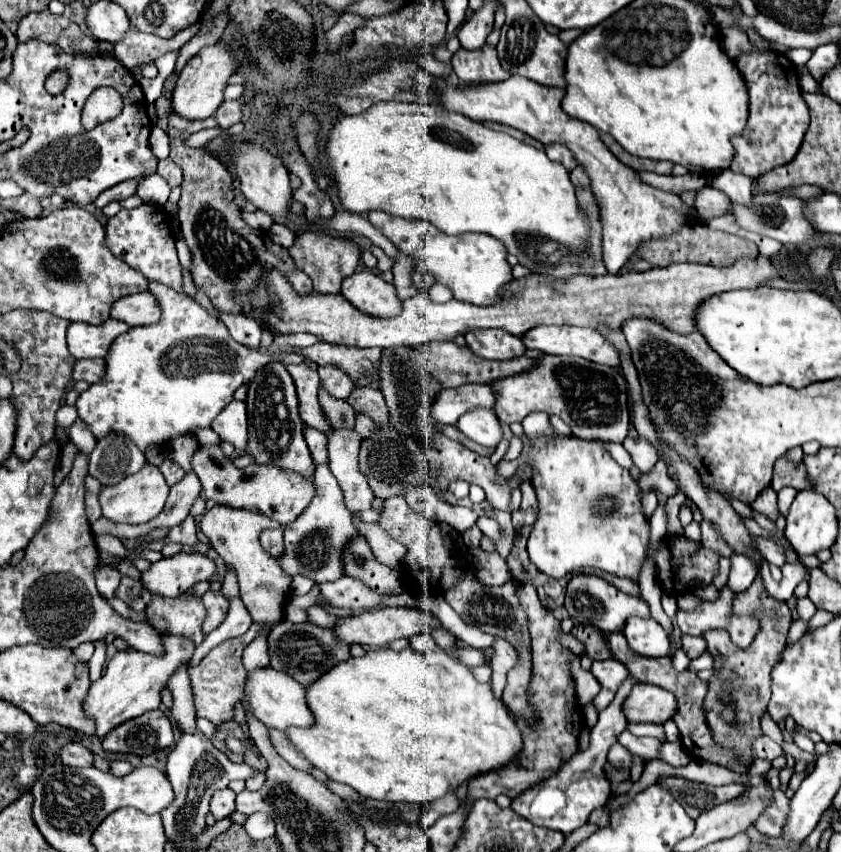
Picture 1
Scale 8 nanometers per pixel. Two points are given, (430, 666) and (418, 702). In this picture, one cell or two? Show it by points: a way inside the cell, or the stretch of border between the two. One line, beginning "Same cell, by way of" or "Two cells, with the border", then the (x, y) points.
Same cell, by way of (415, 682)

